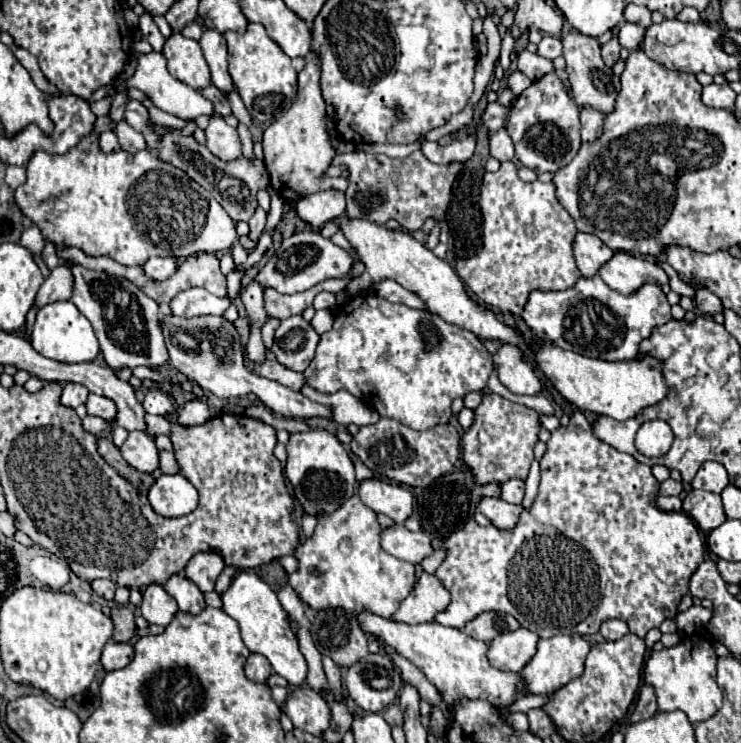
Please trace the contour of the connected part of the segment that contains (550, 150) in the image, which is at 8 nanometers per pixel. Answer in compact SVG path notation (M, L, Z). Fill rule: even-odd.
M544 75L534 81L510 107L506 131L516 147L516 165L534 171L556 173L568 165L580 149L580 119L578 105L568 97L562 81L556 75Z

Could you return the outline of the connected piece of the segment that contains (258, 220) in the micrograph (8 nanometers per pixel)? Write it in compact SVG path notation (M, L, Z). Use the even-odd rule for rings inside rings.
M256 207L256 211L254 211L254 215L250 217L248 225L250 225L250 237L252 237L252 239L260 239L262 231L264 231L264 227L266 227L266 211L264 211L262 207Z

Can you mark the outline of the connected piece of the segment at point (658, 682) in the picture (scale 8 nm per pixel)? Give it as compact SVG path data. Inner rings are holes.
M706 631L692 633L684 637L676 647L652 651L644 667L644 681L654 685L660 711L684 711L690 723L704 721L712 717L722 707L722 691L716 685L716 653Z

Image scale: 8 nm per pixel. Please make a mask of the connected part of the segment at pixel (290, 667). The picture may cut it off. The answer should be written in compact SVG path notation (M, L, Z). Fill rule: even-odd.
M240 571L234 575L230 587L220 593L222 611L226 611L232 619L238 621L242 631L242 641L250 649L250 653L264 655L272 669L282 675L292 685L302 685L306 679L306 661L298 649L298 639L290 629L288 613L282 609L272 587L254 571Z

